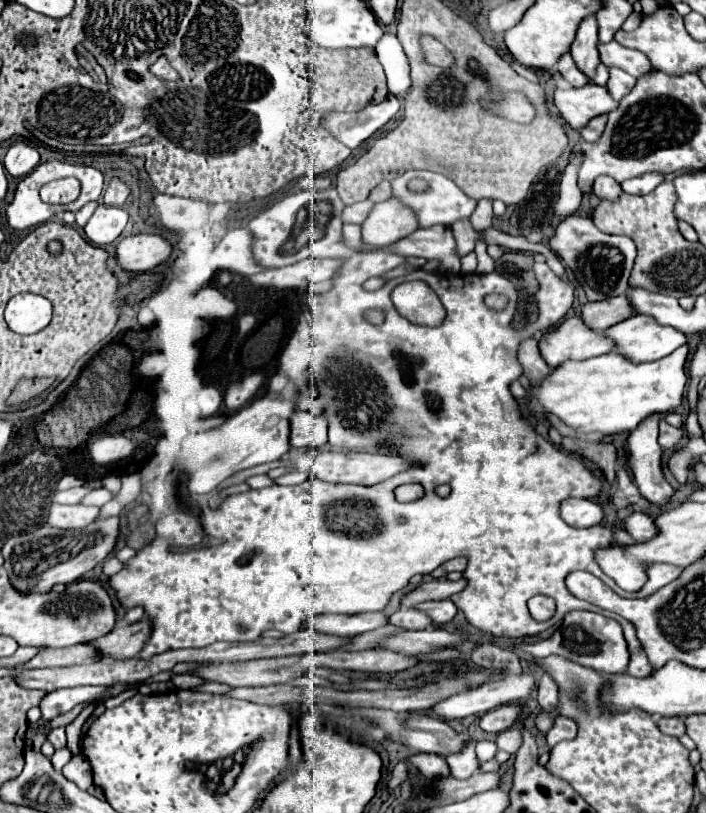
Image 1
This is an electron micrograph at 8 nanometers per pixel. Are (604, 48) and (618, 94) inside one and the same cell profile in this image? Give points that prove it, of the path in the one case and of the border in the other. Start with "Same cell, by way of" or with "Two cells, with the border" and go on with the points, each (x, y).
Two cells, with the border (608, 68), (618, 67), (619, 69), (623, 69), (623, 71), (629, 73), (629, 75), (636, 77), (637, 79)

